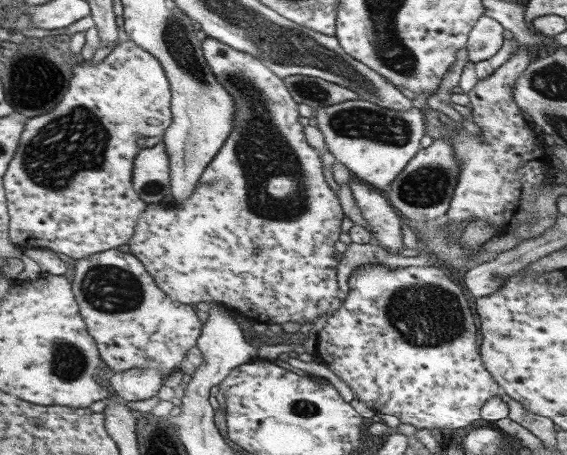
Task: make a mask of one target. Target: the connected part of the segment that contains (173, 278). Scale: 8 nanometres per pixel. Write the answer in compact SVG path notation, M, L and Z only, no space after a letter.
M208 36L204 39L203 47L204 56L216 80L222 83L236 100L235 128L228 138L228 144L224 143L224 152L220 152L220 156L216 156L216 164L212 164L212 168L208 168L208 172L203 172L204 184L200 184L200 188L196 188L195 194L183 203L174 201L173 204L170 203L166 207L158 202L148 204L147 211L140 217L135 238L128 244L131 252L148 267L148 270L156 277L156 282L172 297L172 300L179 300L182 304L222 303L224 306L228 306L234 314L243 315L254 320L257 324L281 325L284 322L298 322L302 325L307 322L316 322L321 316L331 317L338 312L343 304L343 301L338 298L338 284L336 284L338 260L336 260L334 242L340 236L340 224L342 224L345 214L340 208L340 202L338 202L334 190L324 180L322 164L320 164L316 150L306 142L304 126L298 122L298 118L300 118L298 104L294 102L283 79L276 76L276 73L268 68L268 65L260 62L251 54L240 52L219 40L208 38Z

